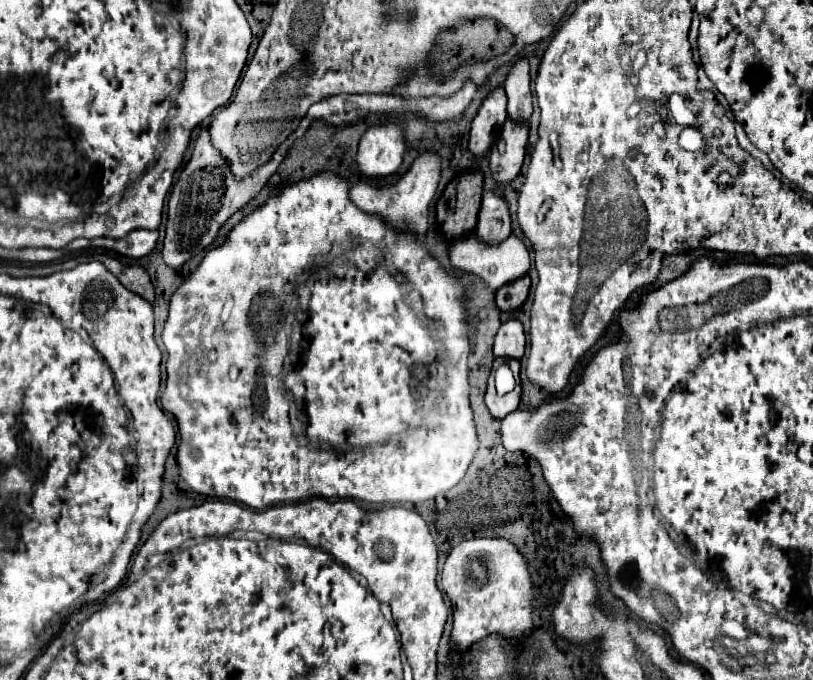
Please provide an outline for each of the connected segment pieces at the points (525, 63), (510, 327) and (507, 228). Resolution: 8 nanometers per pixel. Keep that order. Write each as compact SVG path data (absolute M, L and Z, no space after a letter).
M519 59L507 73L505 79L505 93L509 99L507 113L511 119L529 119L533 113L531 107L531 89L529 89L531 77L529 77L529 59Z
M509 319L501 325L493 347L495 357L521 359L525 353L525 331L519 319Z
M487 191L483 195L477 233L483 241L497 243L511 235L511 213L505 197L495 191Z

